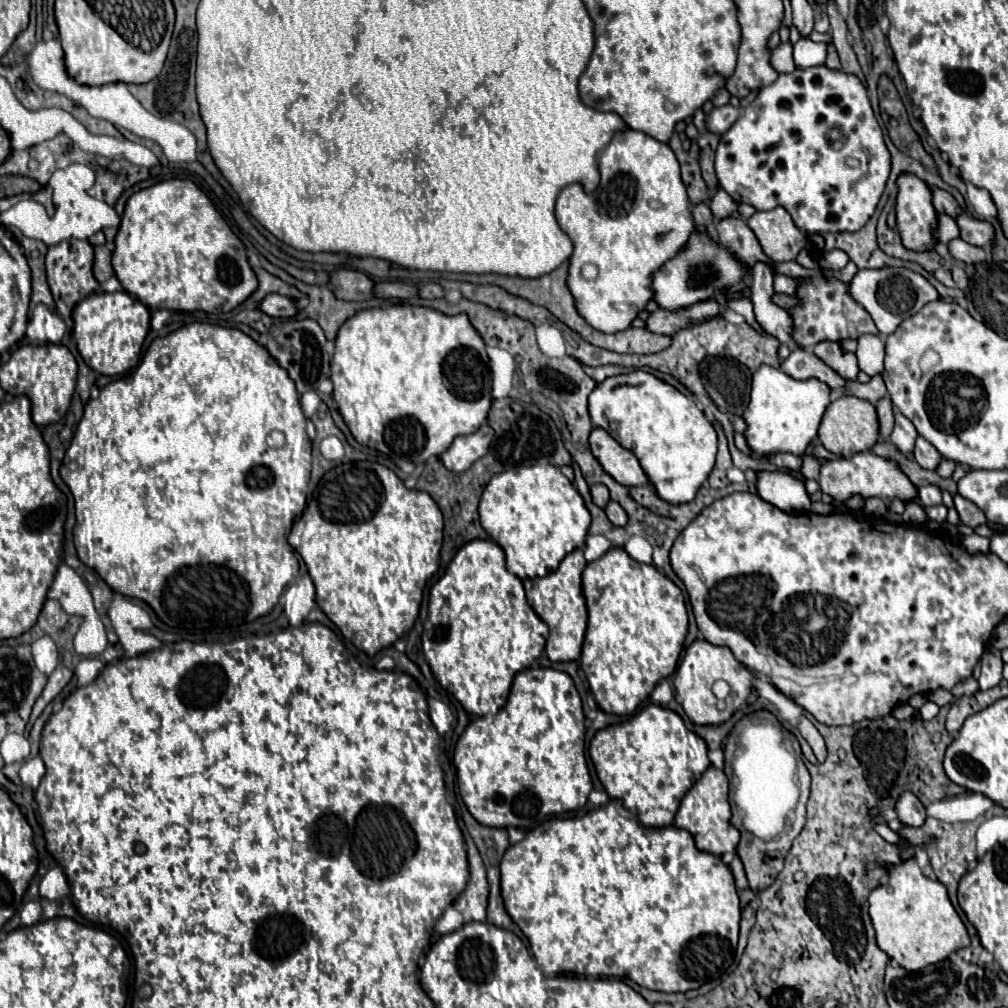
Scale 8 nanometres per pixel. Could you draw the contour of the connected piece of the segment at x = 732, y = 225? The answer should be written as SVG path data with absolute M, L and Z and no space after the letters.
M729 215L725 219L715 221L715 229L721 245L725 245L737 259L747 263L749 267L753 267L755 261L765 261L773 267L773 263L765 257L755 233L747 227L743 219L735 219Z

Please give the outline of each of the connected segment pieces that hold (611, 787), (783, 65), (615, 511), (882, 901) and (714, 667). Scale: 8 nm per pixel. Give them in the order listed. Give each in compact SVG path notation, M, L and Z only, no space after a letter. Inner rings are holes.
M647 705L631 719L597 731L589 755L609 801L621 801L645 827L673 825L681 799L709 767L705 741L691 733L675 711L659 705Z
M787 41L787 43L781 43L775 51L773 51L773 57L771 57L771 65L779 71L779 73L791 73L795 69L795 63L793 63L793 45Z
M609 501L609 503L607 503L605 515L607 515L607 519L609 519L613 525L623 527L623 525L627 523L627 513L625 513L625 511L621 509L621 505L615 503L615 501Z
M915 857L889 867L887 885L877 887L869 895L869 917L879 949L907 971L923 969L947 959L961 947L969 947L967 929L953 909L945 885L925 877Z
M697 639L689 645L689 649L685 651L685 657L679 663L679 669L675 673L673 683L677 689L677 695L675 695L677 701L681 703L689 721L695 725L721 725L721 723L729 721L733 717L733 713L737 709L741 709L741 705L745 705L749 695L755 691L753 673L733 657L729 647L719 647L719 645L713 645L705 639ZM717 679L725 679L731 685L731 695L727 697L727 709L725 711L717 709L717 697L711 691L711 685Z

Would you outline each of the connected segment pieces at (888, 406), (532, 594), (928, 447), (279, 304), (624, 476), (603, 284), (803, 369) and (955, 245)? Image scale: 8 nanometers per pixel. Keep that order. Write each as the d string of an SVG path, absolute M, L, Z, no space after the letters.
M883 397L877 401L877 415L879 415L879 423L881 423L881 435L889 437L893 431L893 403L889 397Z
M575 549L563 559L557 571L549 573L547 577L539 577L539 579L535 577L535 579L523 581L529 605L549 627L547 657L551 661L573 661L573 659L579 659L581 655L581 645L583 645L585 627L587 627L587 605L581 593L581 573L585 565L587 561L583 557L583 551Z
M921 435L917 437L917 443L915 443L913 453L915 453L915 461L917 461L923 469L931 469L931 471L933 471L933 469L939 465L939 461L941 461L939 451L937 451L931 443L927 443L927 439L923 439Z
M279 293L267 295L263 299L263 303L261 303L261 311L271 315L271 317L281 317L281 319L291 319L291 317L295 317L299 313L295 299L283 297Z
M593 427L589 435L589 447L595 459L601 463L603 471L607 471L615 481L627 487L647 483L647 475L643 473L637 457L623 449L607 431L601 427Z
M617 131L611 143L599 155L601 183L595 193L587 195L581 185L567 185L555 205L555 217L559 227L573 241L573 253L569 257L567 287L575 299L575 307L583 319L603 333L625 331L635 315L645 309L653 299L651 275L671 257L685 247L689 235L695 231L695 223L687 211L689 199L679 175L679 163L667 143L659 143L641 131Z
M795 347L791 351L791 355L787 359L781 361L781 371L785 371L787 375L795 377L795 379L819 379L823 383L827 383L833 391L843 393L843 379L831 371L831 367L827 367L815 353L805 351L803 347Z
M963 239L949 241L947 249L949 249L951 257L955 257L955 259L959 259L963 263L981 263L981 261L987 261L987 251L985 249L969 245Z

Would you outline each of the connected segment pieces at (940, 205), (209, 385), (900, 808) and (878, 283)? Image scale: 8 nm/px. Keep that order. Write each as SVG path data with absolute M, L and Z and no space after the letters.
M931 187L931 193L933 193L933 207L935 207L937 213L947 213L947 215L951 215L951 217L957 215L959 205L957 205L957 201L953 199L953 195L949 195L947 191L937 189L937 187Z
M191 323L169 333L167 337L157 337L145 351L141 367L123 379L111 381L101 389L97 399L87 403L71 447L63 457L59 473L75 497L77 523L73 535L79 559L87 567L95 569L115 593L145 601L165 625L197 633L207 643L221 641L227 627L251 623L257 617L271 613L279 601L279 595L299 571L297 553L289 547L287 535L295 519L305 509L311 473L311 441L305 429L307 419L301 411L299 395L295 391L295 383L289 379L287 371L279 367L279 363L269 355L269 351L237 329L211 323Z
M903 791L903 795L899 795L899 799L895 803L895 811L897 811L901 823L911 825L911 827L921 827L927 817L925 807L911 791Z
M881 267L881 269L861 269L851 281L849 293L869 311L879 335L891 335L905 319L915 315L923 305L941 299L937 289L919 273L907 267Z

